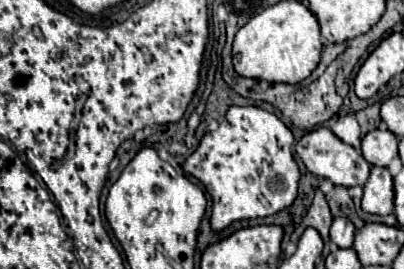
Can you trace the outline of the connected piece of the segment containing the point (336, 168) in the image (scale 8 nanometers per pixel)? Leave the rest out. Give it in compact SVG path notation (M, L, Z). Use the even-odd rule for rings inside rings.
M318 127L312 129L310 133L306 133L298 143L296 143L296 153L302 159L302 163L306 165L306 169L314 175L314 177L322 177L332 181L334 185L342 185L342 187L354 187L354 185L364 185L368 175L370 175L370 165L368 161L350 145L342 143L330 129L326 127Z

